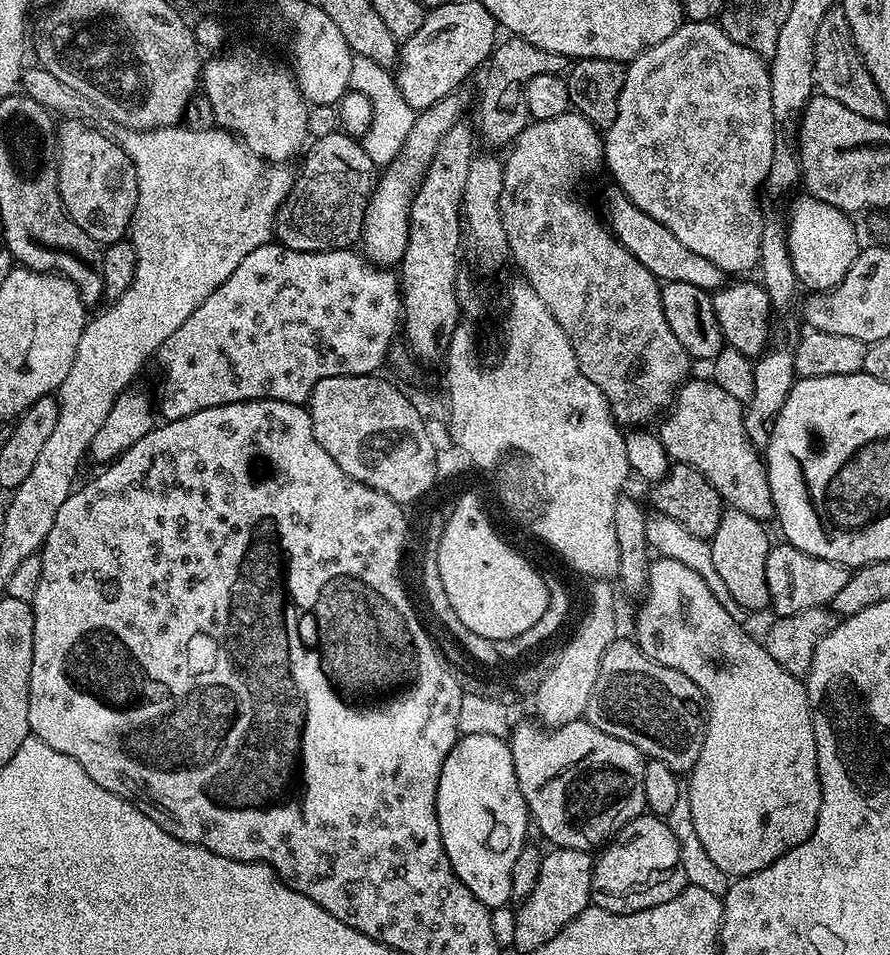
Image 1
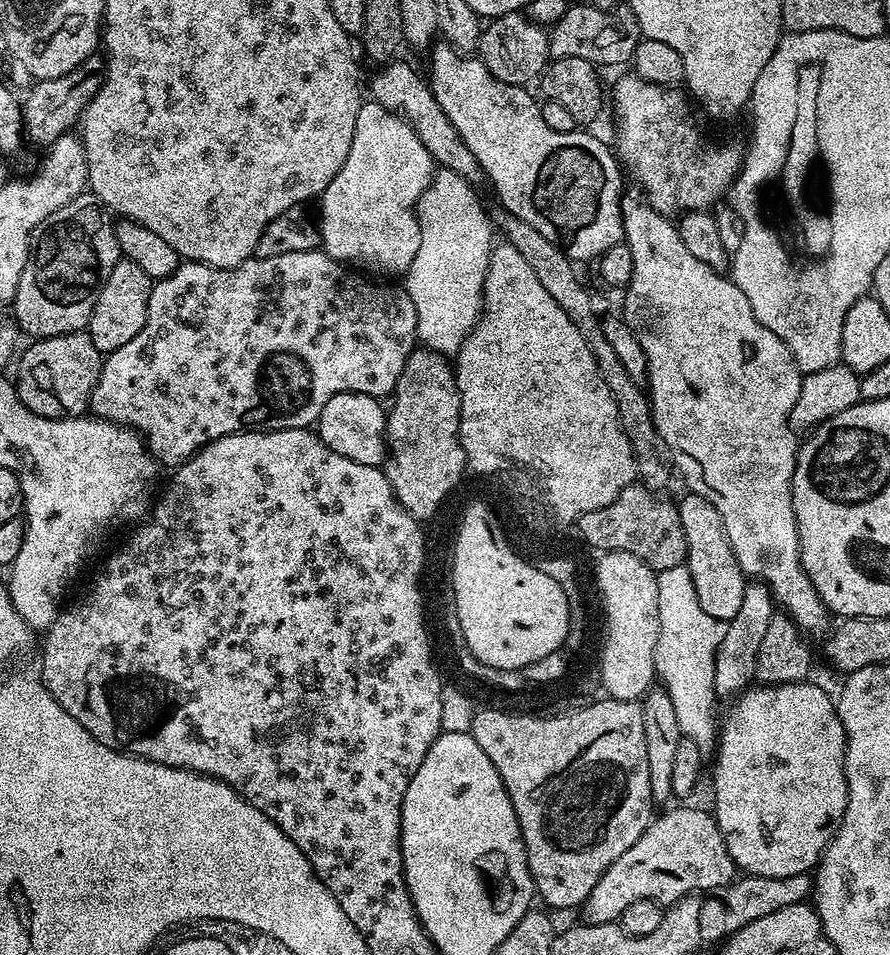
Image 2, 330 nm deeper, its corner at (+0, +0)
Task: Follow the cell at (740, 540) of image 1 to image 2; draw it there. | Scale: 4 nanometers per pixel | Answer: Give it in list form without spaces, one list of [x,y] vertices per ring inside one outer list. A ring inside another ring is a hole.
[[[684,494],[684,497],[678,500],[678,507],[682,534],[686,534],[686,554],[688,555],[686,563],[690,570],[690,578],[694,578],[694,591],[698,594],[698,603],[702,606],[702,610],[706,610],[706,614],[710,614],[710,618],[718,618],[725,622],[732,620],[734,614],[738,614],[738,609],[742,607],[746,577],[738,566],[734,558],[734,550],[726,538],[726,530],[722,526],[722,514],[718,514],[718,510],[714,510],[714,506],[706,502],[706,498],[691,494]]]

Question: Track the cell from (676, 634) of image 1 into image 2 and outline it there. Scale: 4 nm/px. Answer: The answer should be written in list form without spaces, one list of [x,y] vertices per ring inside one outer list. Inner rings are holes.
[[[813,682],[798,684],[766,684],[749,686],[735,697],[732,709],[725,714],[718,728],[718,743],[715,745],[714,761],[716,769],[712,772],[712,800],[716,803],[714,815],[722,830],[722,838],[726,842],[726,850],[730,850],[730,858],[741,873],[766,878],[786,878],[790,874],[811,873],[820,862],[820,855],[828,849],[828,844],[836,832],[840,820],[844,817],[848,801],[848,783],[844,769],[844,751],[846,750],[846,734],[842,730],[842,722],[836,713],[835,699],[824,688]]]

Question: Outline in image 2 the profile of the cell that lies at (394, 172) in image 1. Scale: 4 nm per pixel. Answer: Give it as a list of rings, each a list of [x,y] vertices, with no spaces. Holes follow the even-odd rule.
[[[523,11],[489,19],[483,25],[478,45],[479,59],[498,78],[507,84],[531,85],[531,80],[541,75],[550,63],[549,33],[545,25],[535,24]]]

